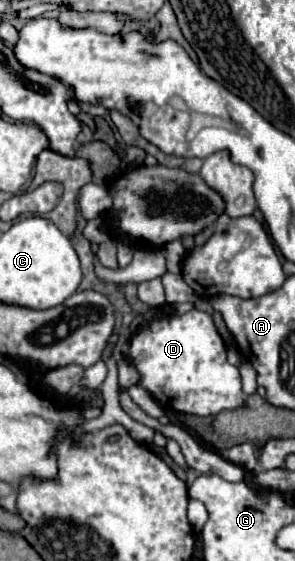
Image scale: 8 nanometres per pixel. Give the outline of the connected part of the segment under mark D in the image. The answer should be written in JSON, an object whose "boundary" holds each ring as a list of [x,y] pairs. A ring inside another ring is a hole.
{"boundary":[[[190,310],[184,316],[170,316],[150,322],[142,332],[132,334],[130,340],[130,362],[140,372],[140,386],[148,390],[162,406],[172,406],[178,412],[188,412],[196,416],[214,416],[228,408],[238,408],[244,404],[244,392],[240,386],[240,372],[226,360],[224,342],[214,326],[210,314],[200,310]]]}

